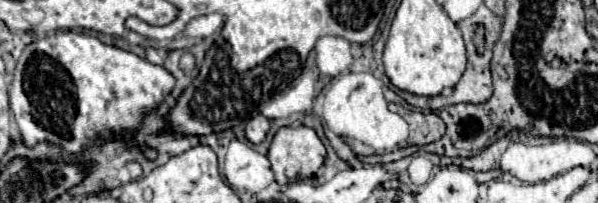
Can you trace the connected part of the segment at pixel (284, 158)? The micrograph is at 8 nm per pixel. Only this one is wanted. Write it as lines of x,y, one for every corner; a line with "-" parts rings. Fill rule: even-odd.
282,127
268,149
272,171
280,185
310,179
326,159
326,147
310,127

